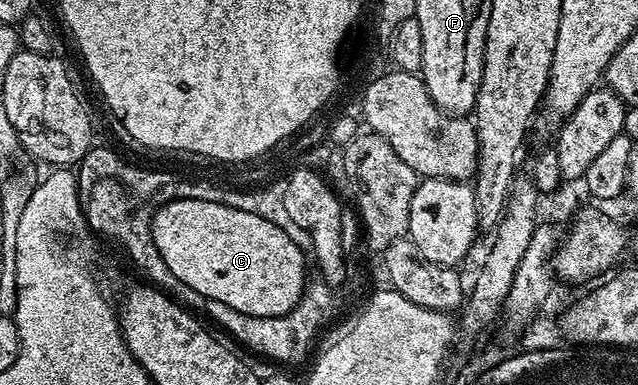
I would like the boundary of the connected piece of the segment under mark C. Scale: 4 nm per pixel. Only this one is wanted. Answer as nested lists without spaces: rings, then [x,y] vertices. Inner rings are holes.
[[[204,199],[167,200],[165,204],[155,211],[154,218],[152,216],[149,218],[148,224],[152,239],[164,259],[168,271],[172,271],[172,275],[176,275],[176,279],[180,279],[180,283],[188,283],[188,287],[192,287],[192,291],[196,291],[216,303],[224,303],[228,307],[232,307],[232,311],[240,311],[244,315],[252,315],[253,317],[279,317],[288,311],[292,311],[302,302],[303,296],[308,289],[306,257],[302,254],[305,252],[303,246],[297,245],[283,229],[276,227],[276,223],[272,223],[260,215],[252,215],[252,211],[240,211],[236,207],[228,207],[224,203],[208,203]]]

